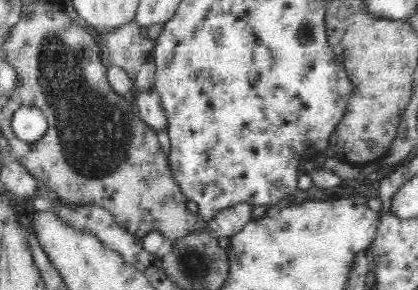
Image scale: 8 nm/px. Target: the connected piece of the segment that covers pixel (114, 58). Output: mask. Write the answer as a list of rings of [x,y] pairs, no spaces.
[[[133,21],[101,33],[103,51],[109,55],[109,63],[105,65],[123,68],[133,81],[138,77],[138,69],[143,65],[141,30],[142,27]]]

